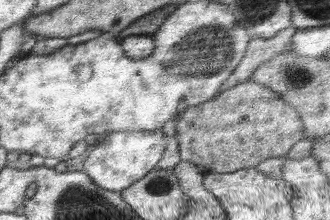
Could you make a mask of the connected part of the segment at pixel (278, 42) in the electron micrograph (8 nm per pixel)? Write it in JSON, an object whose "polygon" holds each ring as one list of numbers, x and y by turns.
{"polygon":[[291,26,287,29,282,29,282,31,268,39,256,37,250,40,246,53,237,65,238,69,228,76,228,81,222,85,219,93,227,91,236,85,248,82,258,67,288,48,291,37,296,31,297,29]]}

